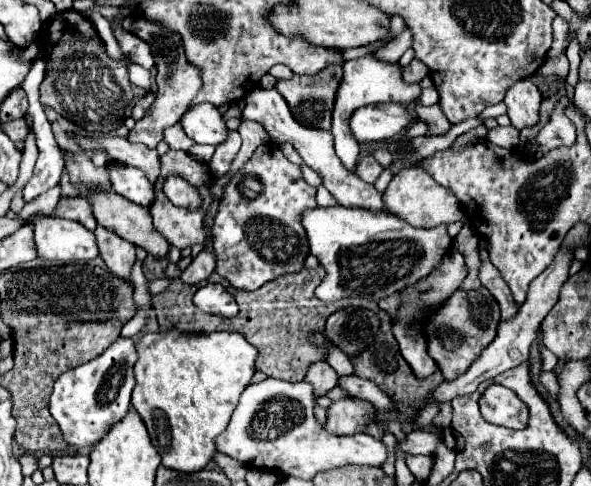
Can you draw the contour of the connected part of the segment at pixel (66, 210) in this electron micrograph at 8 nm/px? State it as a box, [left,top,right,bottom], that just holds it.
[53,195,97,231]

